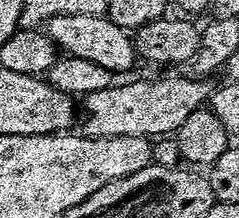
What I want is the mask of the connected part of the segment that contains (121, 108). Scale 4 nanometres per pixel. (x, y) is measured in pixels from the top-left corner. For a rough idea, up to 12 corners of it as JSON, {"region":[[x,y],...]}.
{"region":[[175,76],[86,97],[86,135],[163,138],[214,93]]}

